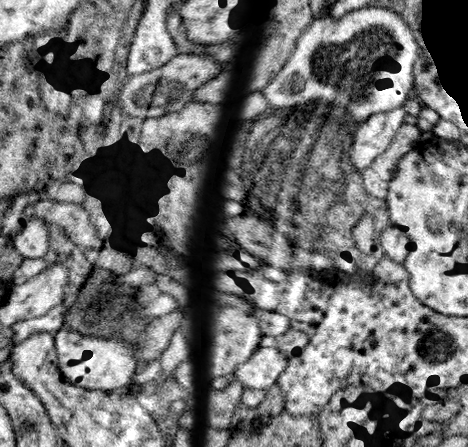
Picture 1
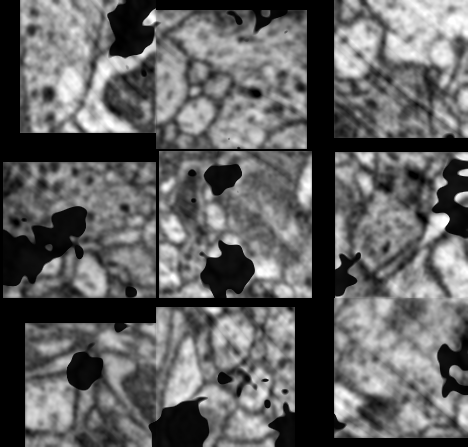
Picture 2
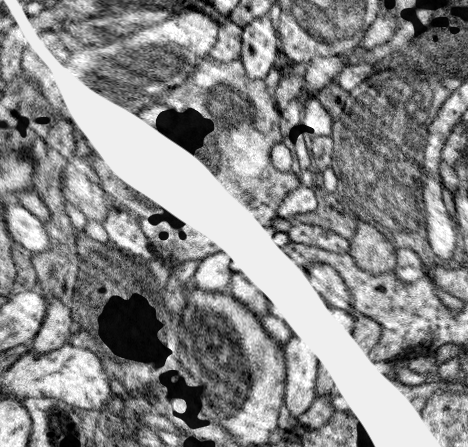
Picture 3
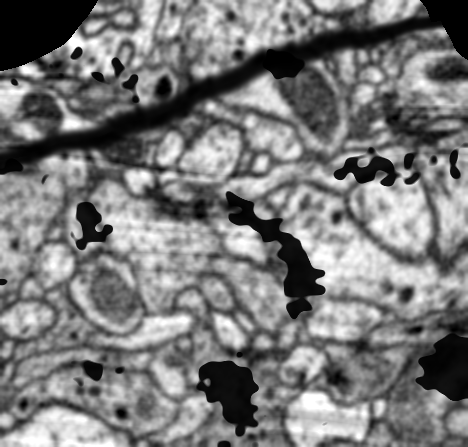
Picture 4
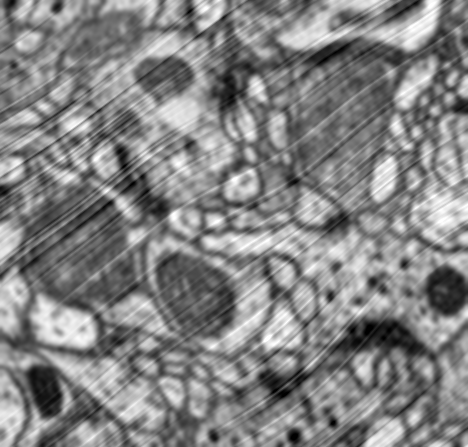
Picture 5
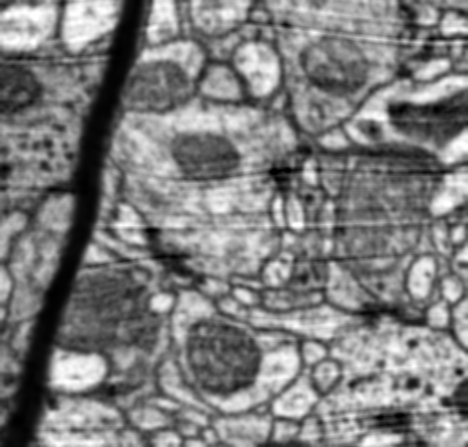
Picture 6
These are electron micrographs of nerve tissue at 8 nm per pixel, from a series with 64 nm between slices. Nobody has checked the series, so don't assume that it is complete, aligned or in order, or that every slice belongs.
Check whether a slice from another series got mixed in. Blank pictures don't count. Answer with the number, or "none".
none

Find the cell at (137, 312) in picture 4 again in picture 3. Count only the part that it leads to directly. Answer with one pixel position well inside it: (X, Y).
(94, 72)

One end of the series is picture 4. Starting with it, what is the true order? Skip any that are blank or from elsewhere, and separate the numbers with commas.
4, 2, 1, 6, 5, 3

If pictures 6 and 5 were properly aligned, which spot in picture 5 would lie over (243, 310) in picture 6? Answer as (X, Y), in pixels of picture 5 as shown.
(208, 238)

